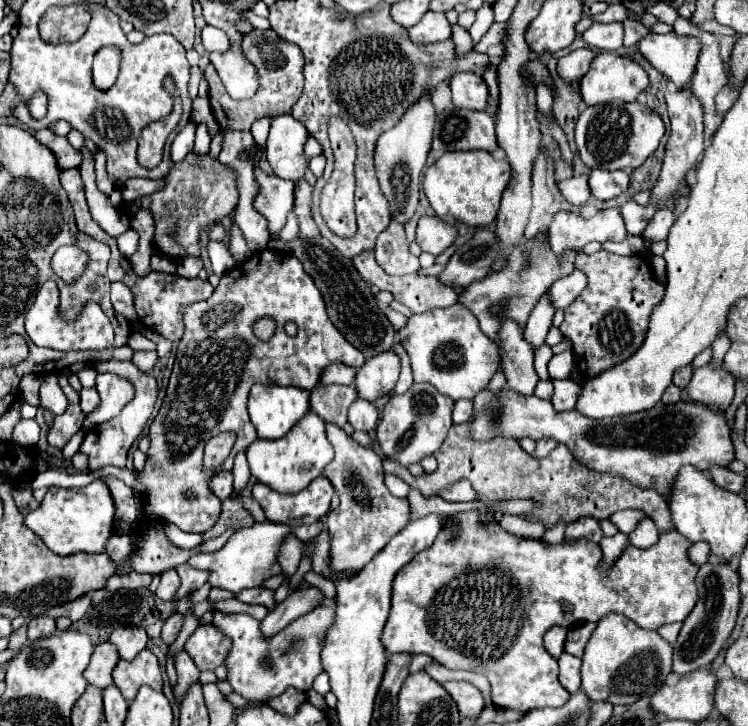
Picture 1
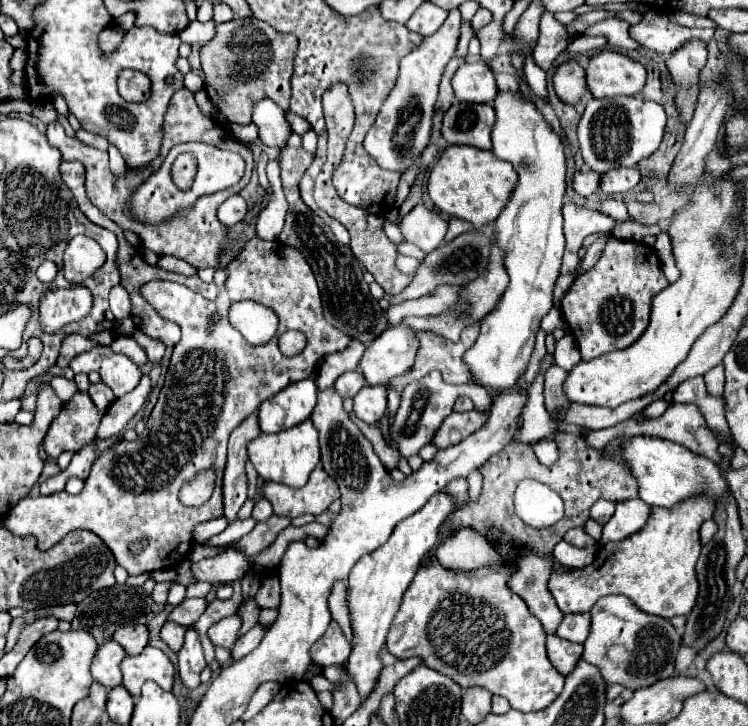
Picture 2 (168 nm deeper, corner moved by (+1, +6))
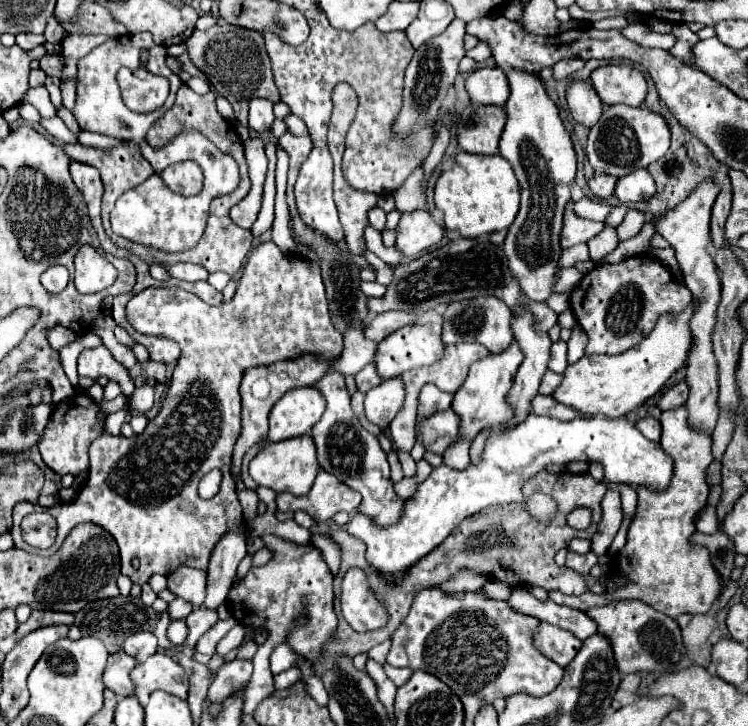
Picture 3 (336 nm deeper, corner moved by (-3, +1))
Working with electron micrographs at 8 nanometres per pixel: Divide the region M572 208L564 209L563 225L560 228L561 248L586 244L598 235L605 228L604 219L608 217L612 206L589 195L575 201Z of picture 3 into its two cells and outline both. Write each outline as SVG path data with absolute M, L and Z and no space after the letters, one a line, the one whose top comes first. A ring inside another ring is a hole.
M589 195L584 196L579 201L575 201L572 208L572 211L579 217L584 217L584 219L589 219L590 221L604 222L604 219L611 212L612 206Z
M567 207L564 209L563 225L560 228L560 246L561 248L571 248L573 245L586 244L604 228L604 222L590 221L579 217Z

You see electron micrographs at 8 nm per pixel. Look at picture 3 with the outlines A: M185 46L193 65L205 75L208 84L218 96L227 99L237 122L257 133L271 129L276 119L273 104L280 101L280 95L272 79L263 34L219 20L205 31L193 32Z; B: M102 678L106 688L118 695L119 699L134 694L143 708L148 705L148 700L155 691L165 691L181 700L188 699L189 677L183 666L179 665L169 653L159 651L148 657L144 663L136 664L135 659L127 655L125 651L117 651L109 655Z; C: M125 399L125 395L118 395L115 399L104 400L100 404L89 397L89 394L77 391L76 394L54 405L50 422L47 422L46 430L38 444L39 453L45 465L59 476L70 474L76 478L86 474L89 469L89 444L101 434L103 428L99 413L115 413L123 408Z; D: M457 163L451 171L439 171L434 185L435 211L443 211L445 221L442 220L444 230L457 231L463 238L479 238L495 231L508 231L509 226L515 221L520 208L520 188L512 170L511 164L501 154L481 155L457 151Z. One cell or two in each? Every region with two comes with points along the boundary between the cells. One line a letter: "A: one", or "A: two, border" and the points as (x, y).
A: two, border (273, 103), (267, 98), (254, 97), (247, 106), (248, 126)
B: two, border (136, 664), (129, 673), (130, 679), (134, 684), (134, 693)
C: one
D: one

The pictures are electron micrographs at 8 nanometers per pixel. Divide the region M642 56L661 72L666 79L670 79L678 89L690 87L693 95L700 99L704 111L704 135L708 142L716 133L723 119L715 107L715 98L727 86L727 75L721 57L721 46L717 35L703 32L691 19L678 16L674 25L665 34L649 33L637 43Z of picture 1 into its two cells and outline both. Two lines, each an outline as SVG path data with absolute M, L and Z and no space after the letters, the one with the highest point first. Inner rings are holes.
M678 16L678 19L675 21L674 25L671 27L673 32L676 32L678 35L696 37L701 42L701 51L698 56L698 63L696 63L696 68L694 75L692 75L692 81L689 85L693 95L700 99L700 102L703 106L704 111L704 135L705 141L708 142L713 134L716 133L718 127L723 119L723 115L718 114L718 111L715 107L715 98L722 91L722 87L727 86L727 75L728 72L725 71L725 66L721 57L721 46L717 35L714 35L709 32L703 32L699 29L697 25L694 25L691 19L682 18Z
M669 30L665 34L646 34L636 45L642 56L652 64L652 67L656 68L658 72L661 72L666 79L670 79L676 84L678 89L689 87L701 51L701 42L699 39L678 35L676 32Z

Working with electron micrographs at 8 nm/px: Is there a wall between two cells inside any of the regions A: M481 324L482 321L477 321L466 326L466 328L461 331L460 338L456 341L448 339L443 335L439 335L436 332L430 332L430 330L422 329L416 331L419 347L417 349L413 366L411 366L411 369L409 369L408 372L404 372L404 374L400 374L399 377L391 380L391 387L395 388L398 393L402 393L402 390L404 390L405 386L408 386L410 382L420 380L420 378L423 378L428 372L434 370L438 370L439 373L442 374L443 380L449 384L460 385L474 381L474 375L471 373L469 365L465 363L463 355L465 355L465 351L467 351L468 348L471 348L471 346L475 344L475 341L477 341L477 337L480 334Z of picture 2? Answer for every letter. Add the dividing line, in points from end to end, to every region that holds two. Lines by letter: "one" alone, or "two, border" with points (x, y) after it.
A: one

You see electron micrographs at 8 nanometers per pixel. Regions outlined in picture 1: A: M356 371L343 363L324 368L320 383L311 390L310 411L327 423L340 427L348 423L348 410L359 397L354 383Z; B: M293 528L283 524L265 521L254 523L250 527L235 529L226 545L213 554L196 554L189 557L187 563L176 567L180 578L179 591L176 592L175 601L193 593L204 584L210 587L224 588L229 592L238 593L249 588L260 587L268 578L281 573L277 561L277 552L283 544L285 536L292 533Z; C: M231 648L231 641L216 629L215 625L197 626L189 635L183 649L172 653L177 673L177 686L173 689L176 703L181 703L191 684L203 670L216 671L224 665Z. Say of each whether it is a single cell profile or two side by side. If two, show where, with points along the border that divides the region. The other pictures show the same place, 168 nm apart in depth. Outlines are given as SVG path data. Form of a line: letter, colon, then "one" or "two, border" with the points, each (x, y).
A: two, border (353, 382), (349, 384), (320, 383)
B: two, border (186, 563), (197, 569), (204, 570), (207, 573), (207, 582)
C: two, border (184, 648), (192, 660), (200, 671)

